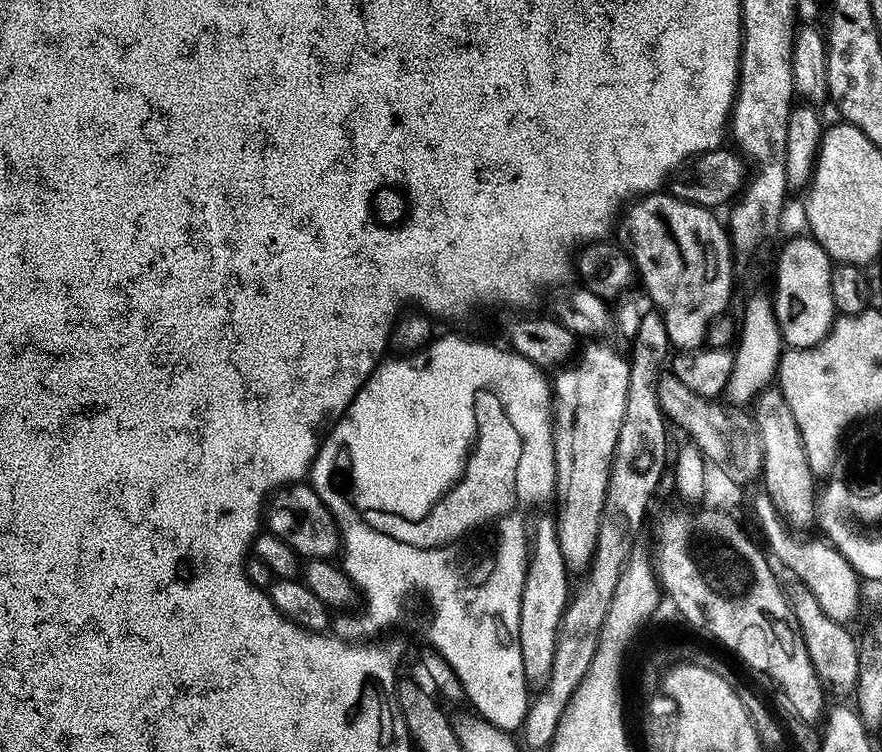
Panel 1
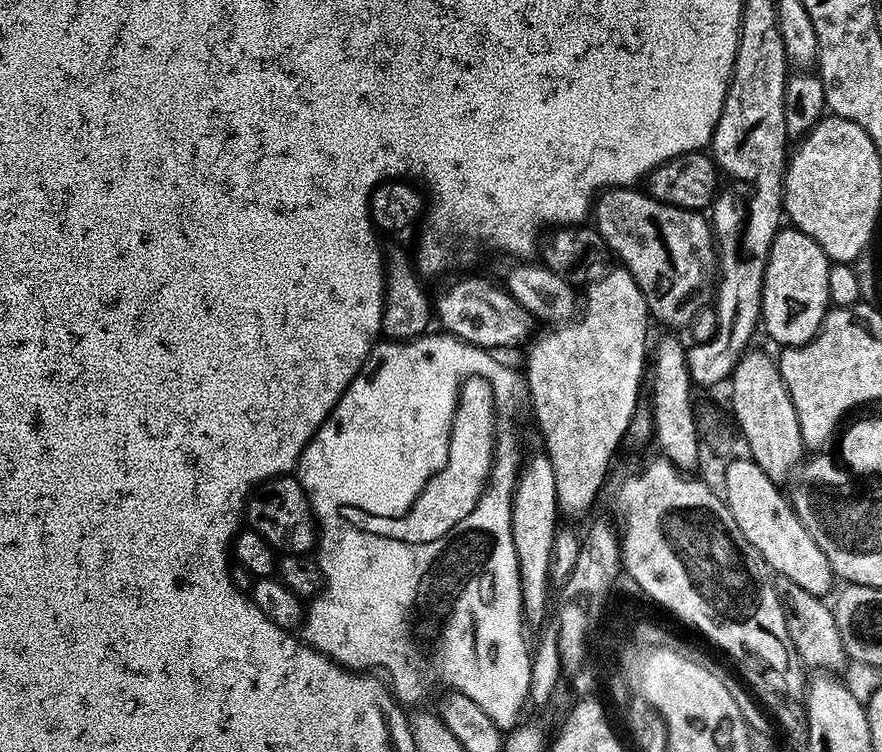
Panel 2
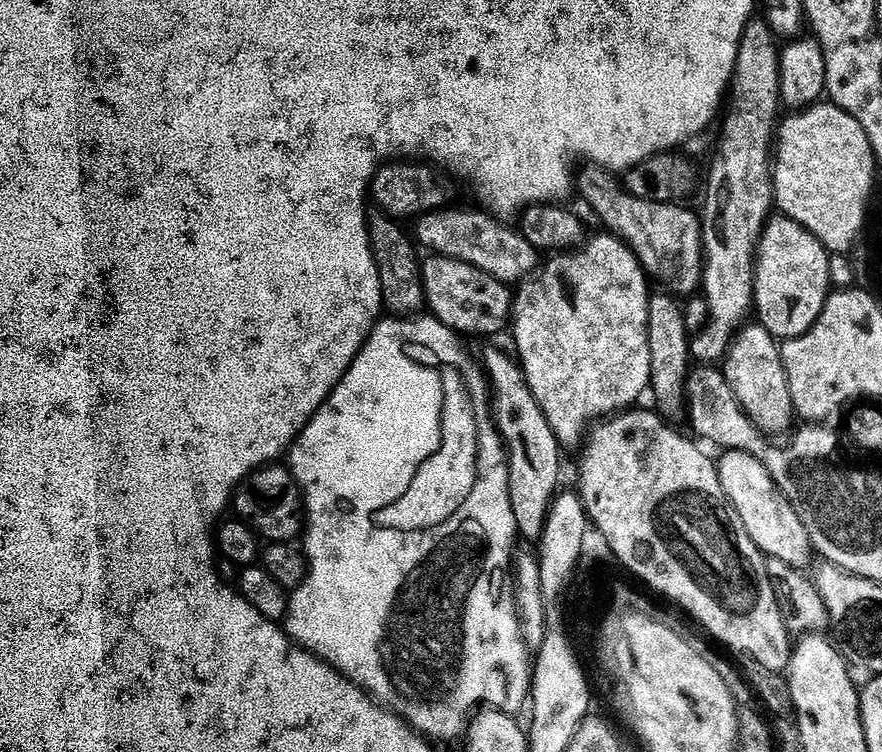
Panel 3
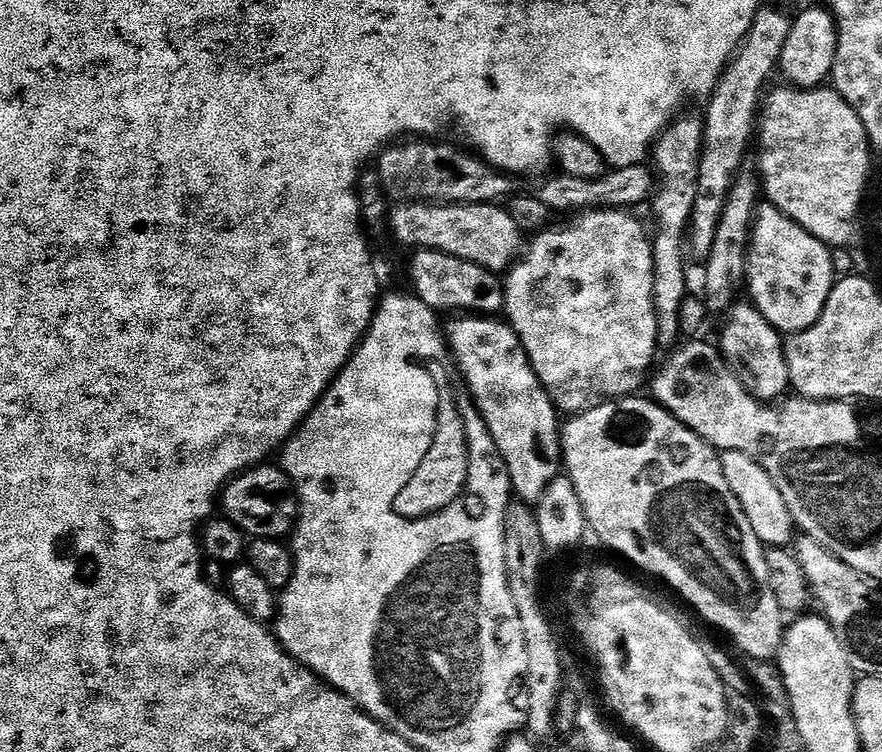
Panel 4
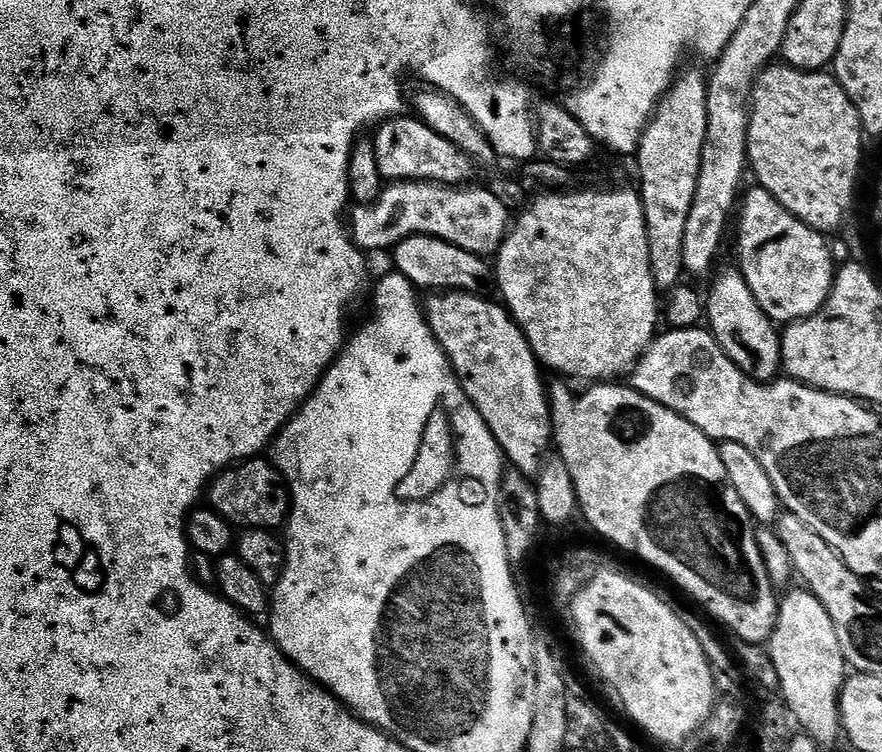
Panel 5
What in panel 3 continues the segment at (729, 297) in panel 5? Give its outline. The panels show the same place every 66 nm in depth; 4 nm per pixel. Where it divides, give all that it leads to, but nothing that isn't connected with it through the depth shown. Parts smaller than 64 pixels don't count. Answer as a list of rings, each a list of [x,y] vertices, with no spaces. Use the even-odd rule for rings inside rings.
[[[749,322],[737,332],[728,347],[722,371],[732,388],[733,396],[740,403],[740,408],[765,437],[780,438],[776,436],[782,435],[784,431],[787,433],[793,427],[794,409],[790,398],[790,382],[786,378],[780,344],[777,337],[772,336],[763,324]]]

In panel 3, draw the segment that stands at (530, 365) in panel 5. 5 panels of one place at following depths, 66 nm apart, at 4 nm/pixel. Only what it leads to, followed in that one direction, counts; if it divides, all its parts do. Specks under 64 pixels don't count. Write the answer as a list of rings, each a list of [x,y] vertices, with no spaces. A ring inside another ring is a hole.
[[[488,348],[484,352],[482,368],[490,381],[490,392],[492,388],[493,394],[496,395],[496,401],[492,404],[493,410],[496,411],[494,424],[507,449],[508,489],[510,490],[510,506],[514,510],[514,518],[516,519],[516,531],[523,539],[525,536],[526,539],[532,540],[528,542],[536,542],[543,534],[552,500],[555,499],[558,489],[561,487],[559,484],[562,449],[550,422],[546,420],[546,414],[542,412],[542,406],[538,406],[530,386],[524,380],[524,369],[511,355],[509,356],[504,352],[499,352],[496,348]]]

